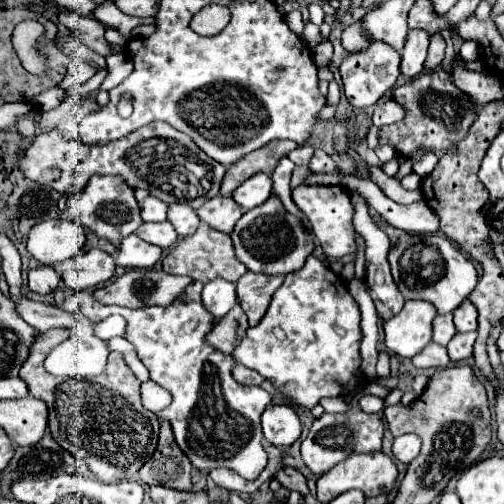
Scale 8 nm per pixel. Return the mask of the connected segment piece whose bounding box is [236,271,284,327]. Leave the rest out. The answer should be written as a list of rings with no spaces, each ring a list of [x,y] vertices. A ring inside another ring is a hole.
[[[246,273],[238,285],[236,285],[236,293],[238,293],[238,301],[244,309],[244,313],[248,315],[248,325],[254,327],[260,323],[260,319],[264,317],[270,299],[274,295],[274,291],[282,285],[284,277],[272,277],[272,275],[262,275],[262,273]]]

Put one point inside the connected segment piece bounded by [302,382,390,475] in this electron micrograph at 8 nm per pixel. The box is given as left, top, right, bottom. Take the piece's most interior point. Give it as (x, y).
(333, 438)

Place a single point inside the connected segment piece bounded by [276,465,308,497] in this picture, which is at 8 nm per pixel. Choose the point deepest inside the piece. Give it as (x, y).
(291, 478)

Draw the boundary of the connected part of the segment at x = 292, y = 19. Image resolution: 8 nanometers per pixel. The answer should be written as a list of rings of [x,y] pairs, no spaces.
[[[294,10],[284,16],[284,20],[286,21],[289,28],[296,33],[296,35],[300,36],[304,31],[305,24],[302,19],[302,15],[298,10]]]

